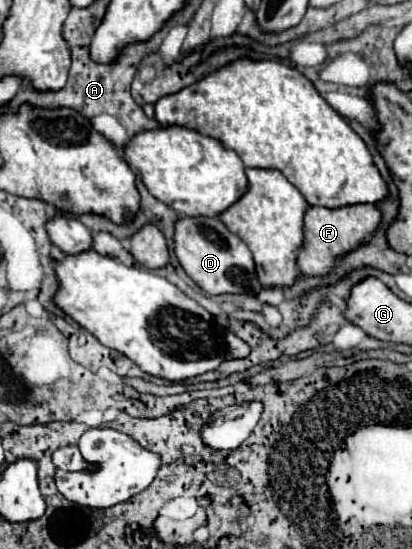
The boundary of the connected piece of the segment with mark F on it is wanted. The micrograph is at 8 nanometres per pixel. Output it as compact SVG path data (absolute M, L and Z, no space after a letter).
M356 204L356 206L344 206L344 208L320 208L314 206L306 212L304 218L304 230L306 240L302 250L298 252L298 268L306 276L326 276L334 270L336 258L342 254L348 254L356 250L358 246L364 246L372 240L374 232L378 230L382 222L382 212L374 204Z

